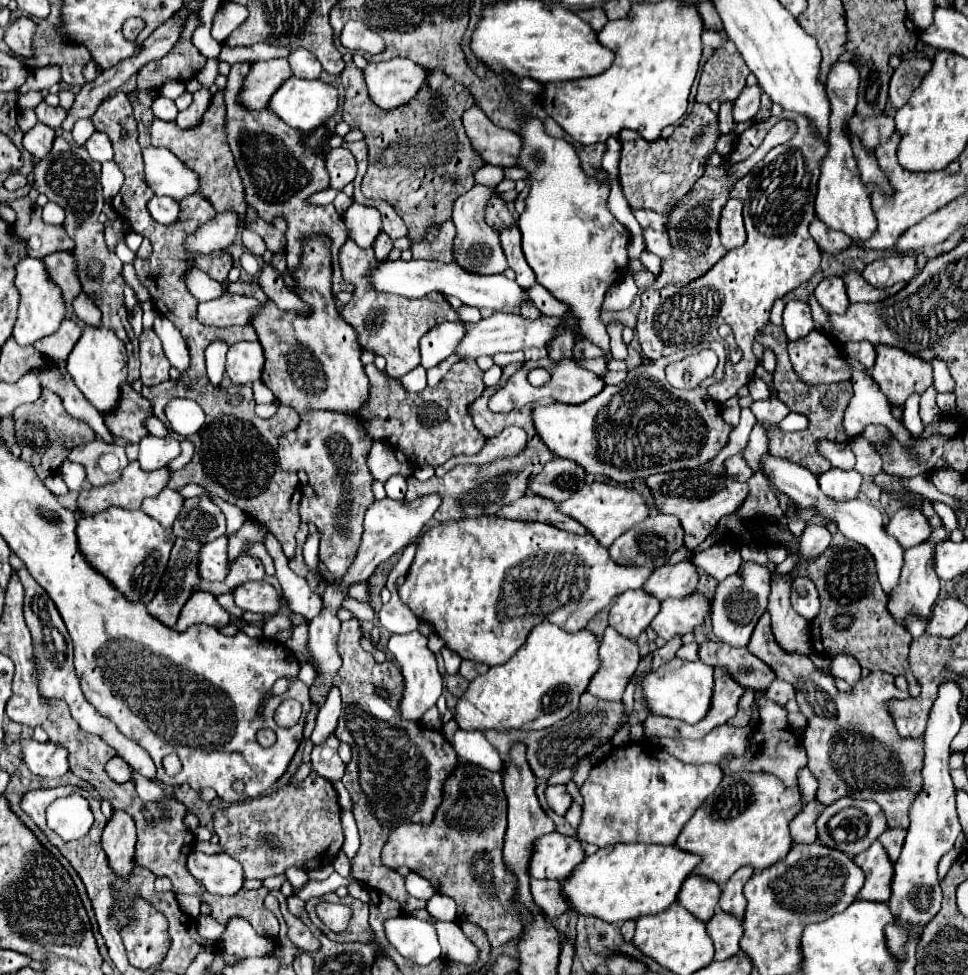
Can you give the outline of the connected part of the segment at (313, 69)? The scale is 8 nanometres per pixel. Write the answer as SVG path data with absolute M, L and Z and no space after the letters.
M304 48L292 50L292 54L288 56L288 62L292 66L292 74L296 78L302 80L316 80L322 74L322 64L318 62L318 58L312 52L306 52Z

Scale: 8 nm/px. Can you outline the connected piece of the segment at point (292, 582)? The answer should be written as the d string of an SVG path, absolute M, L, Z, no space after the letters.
M266 534L264 538L266 542L266 550L268 554L274 558L274 566L276 566L276 578L280 580L282 586L282 596L288 602L288 606L292 608L292 612L302 614L304 618L312 620L316 618L324 608L322 598L316 596L314 592L310 592L308 584L304 582L304 578L296 576L290 568L288 568L288 558L282 552L282 544L278 544L278 540L272 534Z

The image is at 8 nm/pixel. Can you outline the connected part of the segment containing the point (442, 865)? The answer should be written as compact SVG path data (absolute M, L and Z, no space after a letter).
M460 764L456 770L444 780L444 796L432 824L402 824L390 832L390 840L382 850L382 864L396 870L400 866L408 866L412 872L426 878L438 894L446 894L458 904L458 920L470 920L478 924L486 934L490 944L502 946L512 938L518 938L522 932L522 924L526 920L518 916L518 912L510 906L514 896L516 880L512 872L506 870L502 860L502 844L506 832L506 796L502 792L500 772L492 772L474 764Z

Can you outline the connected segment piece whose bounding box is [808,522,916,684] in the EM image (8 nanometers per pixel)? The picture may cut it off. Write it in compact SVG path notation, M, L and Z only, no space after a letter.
M828 522L828 530L832 534L832 544L820 558L808 564L808 578L816 584L822 602L820 614L810 626L814 650L824 656L840 652L854 654L861 667L887 672L894 677L906 676L906 680L914 684L916 678L908 666L908 646L912 636L902 626L894 624L894 618L886 608L888 598L878 584L872 554L864 546L848 540L834 522Z

